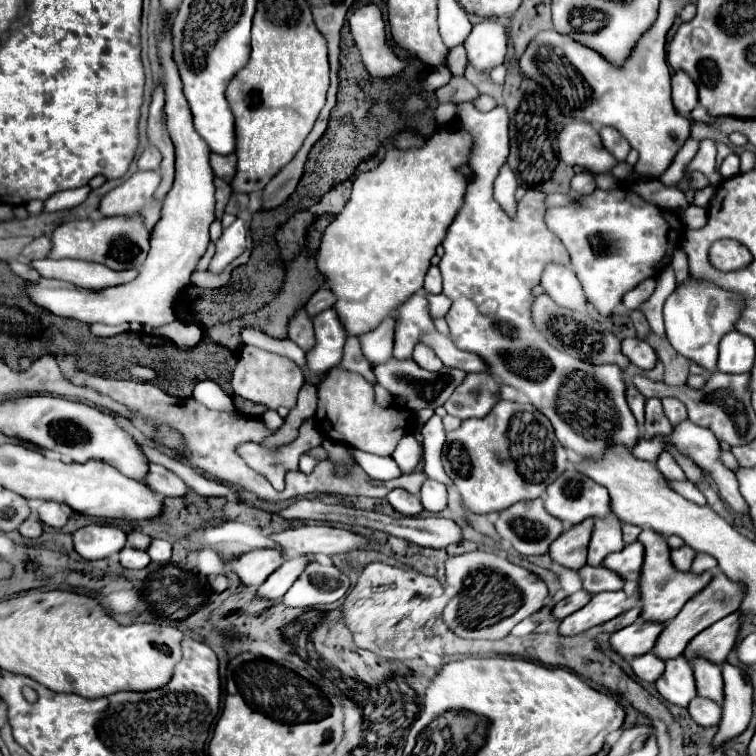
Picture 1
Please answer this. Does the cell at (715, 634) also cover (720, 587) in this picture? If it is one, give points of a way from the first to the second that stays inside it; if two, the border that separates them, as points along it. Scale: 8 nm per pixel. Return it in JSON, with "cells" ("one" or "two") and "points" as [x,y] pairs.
{"cells":"two","points":[[683,656],[688,643],[698,633],[717,623],[720,619],[724,619],[724,617],[737,612]]}

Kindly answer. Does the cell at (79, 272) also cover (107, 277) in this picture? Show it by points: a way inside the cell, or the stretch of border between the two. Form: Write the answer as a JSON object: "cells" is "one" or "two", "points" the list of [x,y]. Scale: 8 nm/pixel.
{"cells":"one","points":[[93,277]]}

